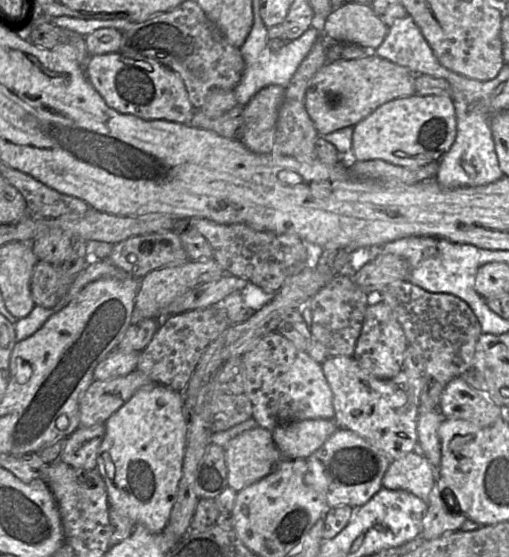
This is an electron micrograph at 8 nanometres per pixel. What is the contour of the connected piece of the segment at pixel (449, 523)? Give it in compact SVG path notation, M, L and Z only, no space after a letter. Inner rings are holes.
M439 478L428 496L427 511L422 522L421 537L424 541L439 538L445 533L457 531L468 518L461 513L452 513L443 496L444 484Z

